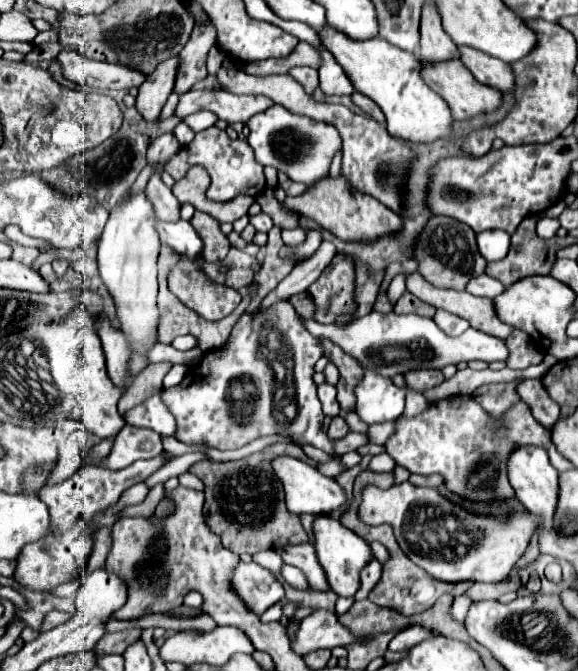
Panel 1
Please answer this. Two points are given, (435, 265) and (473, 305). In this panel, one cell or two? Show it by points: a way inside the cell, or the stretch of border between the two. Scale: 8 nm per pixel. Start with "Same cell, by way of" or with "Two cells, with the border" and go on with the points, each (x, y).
Two cells, with the border (418, 272), (421, 273), (421, 276), (423, 276), (423, 278), (426, 278), (431, 284), (433, 284), (433, 286), (439, 288), (466, 291)

